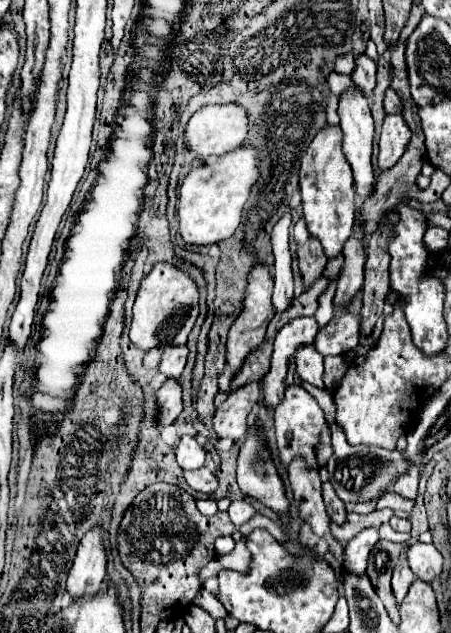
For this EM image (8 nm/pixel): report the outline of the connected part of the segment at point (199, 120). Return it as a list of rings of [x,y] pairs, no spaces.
[[[228,103],[228,105],[208,105],[196,111],[190,117],[190,123],[186,125],[186,147],[196,153],[198,159],[208,159],[208,157],[220,157],[230,153],[232,149],[242,147],[248,141],[248,111],[240,107],[238,103]]]

